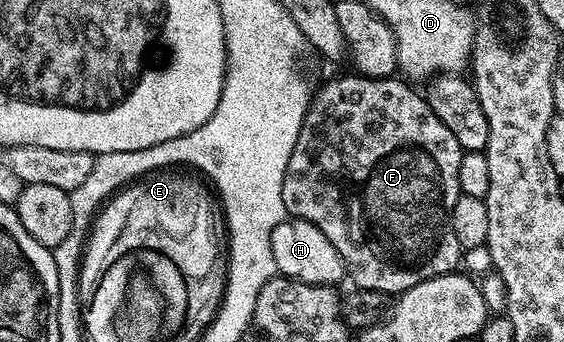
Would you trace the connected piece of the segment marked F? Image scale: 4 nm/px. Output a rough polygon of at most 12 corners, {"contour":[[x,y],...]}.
{"contour":[[404,79],[312,93],[283,178],[357,288],[458,271],[455,134]]}

